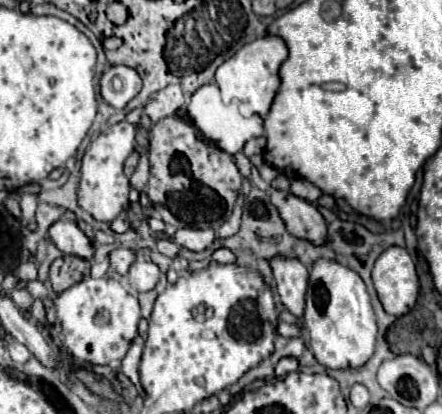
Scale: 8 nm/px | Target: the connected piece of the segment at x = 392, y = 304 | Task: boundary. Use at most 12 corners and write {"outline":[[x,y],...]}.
{"outline":[[388,247],[372,269],[386,313],[406,315],[418,275],[404,247]]}

